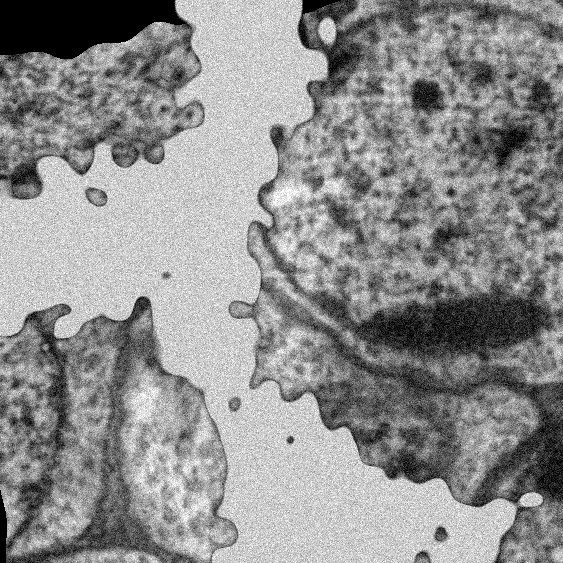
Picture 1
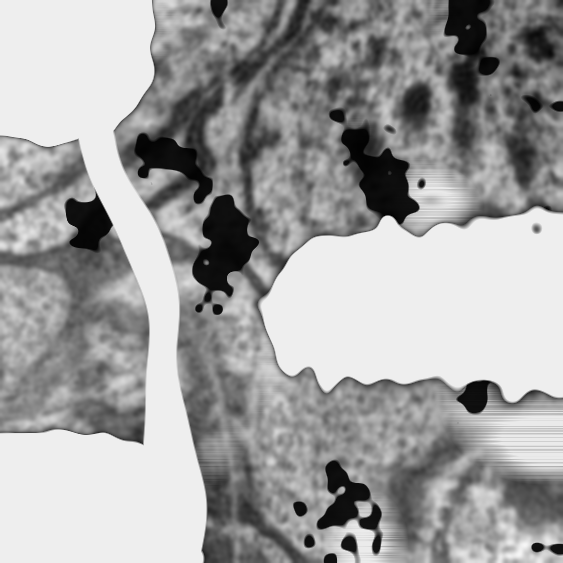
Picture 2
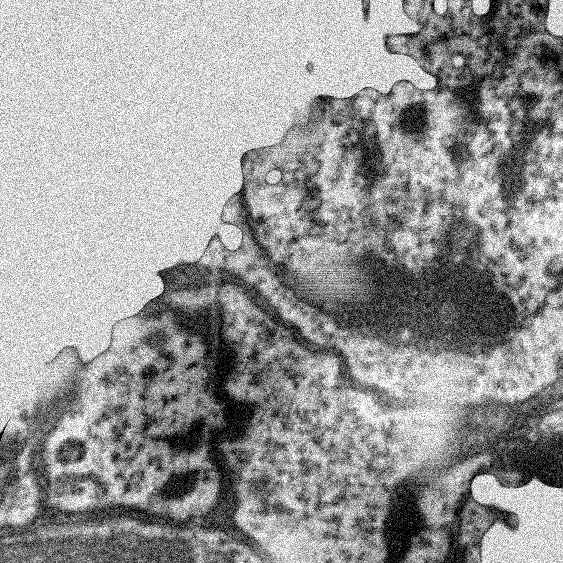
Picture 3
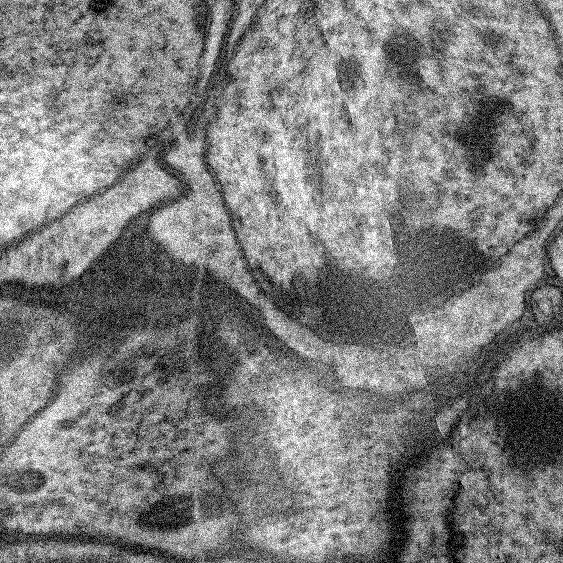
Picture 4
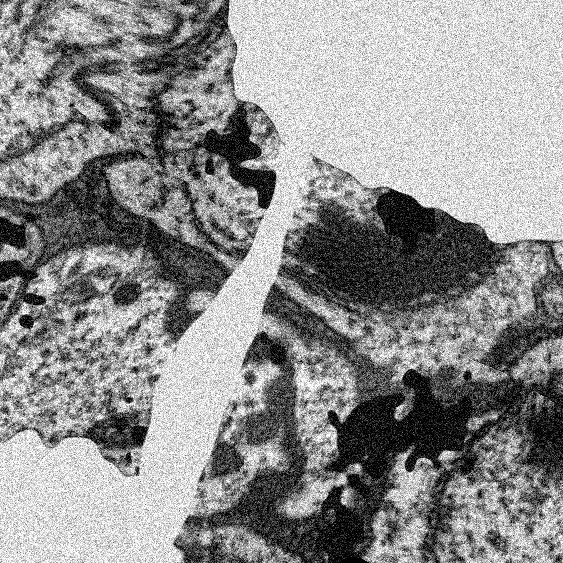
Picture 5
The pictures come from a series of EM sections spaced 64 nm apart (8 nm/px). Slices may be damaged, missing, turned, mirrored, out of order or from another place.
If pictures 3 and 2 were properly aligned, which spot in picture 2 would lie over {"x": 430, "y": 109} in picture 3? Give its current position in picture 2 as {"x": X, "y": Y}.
{"x": 431, "y": 91}

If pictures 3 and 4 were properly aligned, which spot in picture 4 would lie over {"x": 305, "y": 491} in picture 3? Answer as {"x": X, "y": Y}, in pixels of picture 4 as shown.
{"x": 310, "y": 487}

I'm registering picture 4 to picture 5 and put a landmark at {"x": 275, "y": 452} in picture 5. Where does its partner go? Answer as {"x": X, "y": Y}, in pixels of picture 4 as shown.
{"x": 272, "y": 492}

